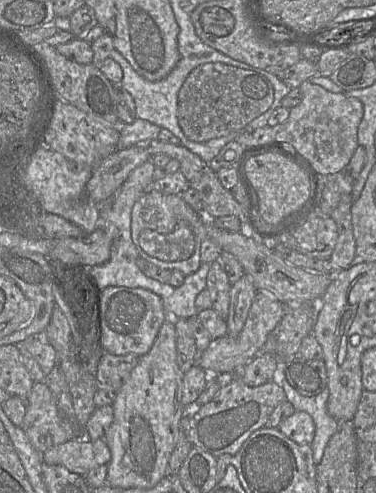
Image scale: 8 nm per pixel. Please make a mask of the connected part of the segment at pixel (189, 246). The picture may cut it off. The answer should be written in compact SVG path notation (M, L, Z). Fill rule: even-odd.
M151 187L135 202L131 213L131 236L139 256L161 269L178 270L185 276L201 266L200 247L207 237L206 218L180 195Z

